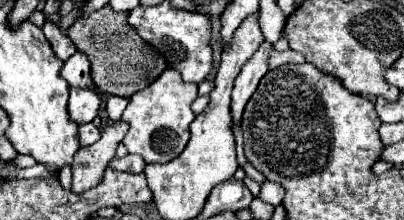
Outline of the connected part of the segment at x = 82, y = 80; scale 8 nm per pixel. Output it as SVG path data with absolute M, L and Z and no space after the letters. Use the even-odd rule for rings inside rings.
M76 52L72 58L64 62L64 68L60 70L60 76L74 88L90 88L92 78L90 78L90 62L84 52Z

